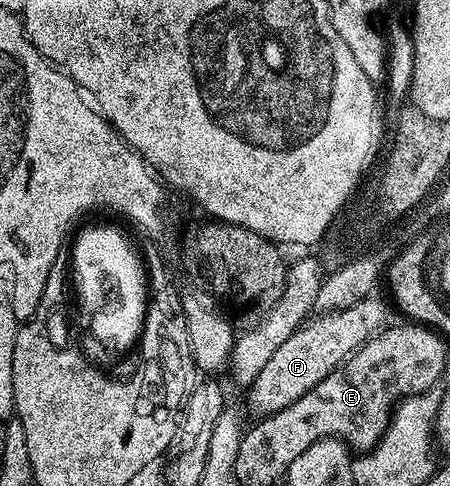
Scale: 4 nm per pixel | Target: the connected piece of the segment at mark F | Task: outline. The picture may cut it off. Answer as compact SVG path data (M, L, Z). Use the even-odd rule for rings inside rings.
M378 295L365 297L347 309L332 309L311 316L309 320L284 343L268 359L268 364L256 375L254 382L245 390L246 401L255 414L255 418L270 417L274 413L284 411L300 395L304 395L320 383L320 379L328 376L342 362L347 361L368 338L374 336L387 324L386 305Z

